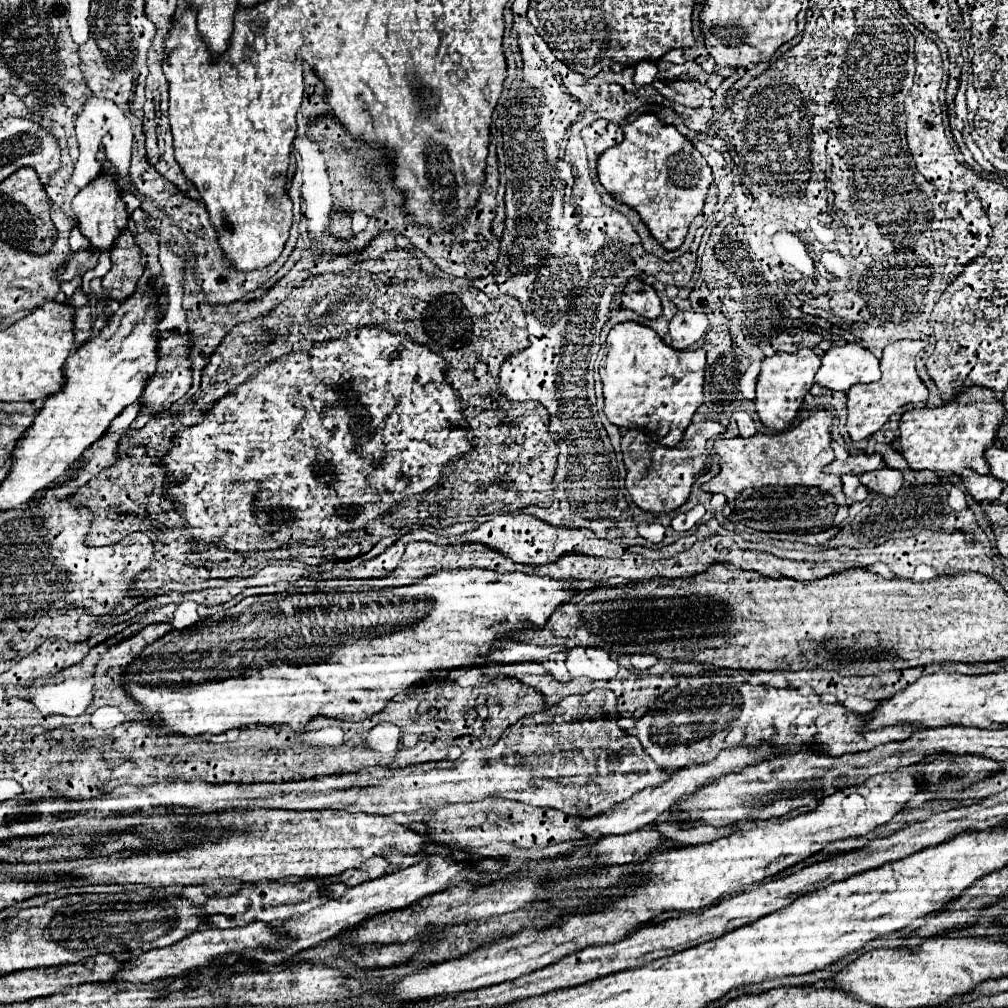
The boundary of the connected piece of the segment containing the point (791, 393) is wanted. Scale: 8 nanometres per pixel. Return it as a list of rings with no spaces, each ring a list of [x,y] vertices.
[[[802,349],[800,353],[776,353],[762,361],[762,371],[756,383],[756,413],[760,421],[774,431],[784,431],[792,425],[804,395],[814,385],[814,375],[820,369],[820,357],[812,349]]]

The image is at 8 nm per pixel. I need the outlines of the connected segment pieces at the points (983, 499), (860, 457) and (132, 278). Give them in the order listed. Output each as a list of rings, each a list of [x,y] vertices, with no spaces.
[[[964,469],[962,471],[962,483],[966,487],[966,491],[974,497],[974,501],[978,503],[990,503],[996,501],[1004,489],[1004,483],[992,475],[976,475],[972,469]]]
[[[858,453],[858,455],[850,455],[848,457],[848,465],[850,465],[854,475],[862,475],[864,471],[876,471],[876,469],[880,469],[882,467],[882,457],[878,453],[874,453],[874,455]]]
[[[130,229],[120,231],[118,239],[112,245],[110,259],[112,259],[112,269],[104,275],[102,287],[106,289],[110,299],[122,303],[136,291],[136,283],[144,273],[144,267],[140,263],[142,251],[136,245]]]

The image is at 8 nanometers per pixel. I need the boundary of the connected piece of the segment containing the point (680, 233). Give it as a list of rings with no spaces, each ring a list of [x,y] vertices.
[[[640,115],[634,123],[624,125],[624,141],[620,145],[614,145],[612,149],[606,149],[598,159],[598,179],[616,201],[626,203],[634,211],[638,211],[652,237],[666,251],[674,251],[684,243],[688,227],[702,211],[708,187],[714,183],[712,169],[708,167],[704,157],[694,149],[694,145],[684,135],[680,135],[676,127],[662,125],[656,115]]]

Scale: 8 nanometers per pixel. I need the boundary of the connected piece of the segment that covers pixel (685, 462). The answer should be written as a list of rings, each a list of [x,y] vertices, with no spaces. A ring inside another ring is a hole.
[[[716,421],[692,423],[686,429],[684,439],[674,449],[666,449],[666,447],[660,447],[658,443],[652,443],[652,439],[642,437],[644,435],[642,431],[628,431],[622,437],[622,455],[628,471],[626,487],[630,491],[632,501],[642,511],[650,511],[650,513],[668,513],[684,505],[698,475],[704,473],[708,467],[706,441],[724,431],[726,427]]]

